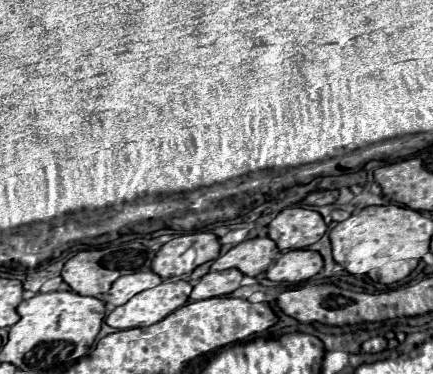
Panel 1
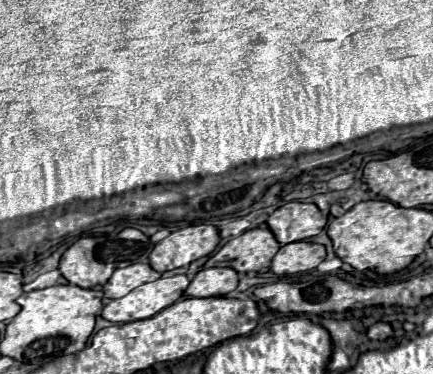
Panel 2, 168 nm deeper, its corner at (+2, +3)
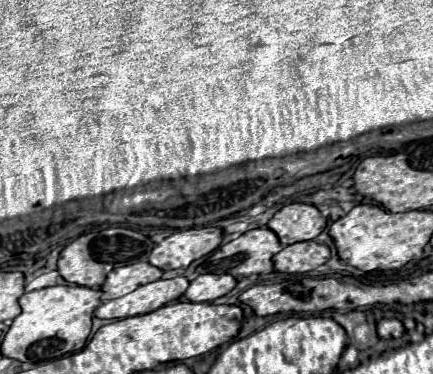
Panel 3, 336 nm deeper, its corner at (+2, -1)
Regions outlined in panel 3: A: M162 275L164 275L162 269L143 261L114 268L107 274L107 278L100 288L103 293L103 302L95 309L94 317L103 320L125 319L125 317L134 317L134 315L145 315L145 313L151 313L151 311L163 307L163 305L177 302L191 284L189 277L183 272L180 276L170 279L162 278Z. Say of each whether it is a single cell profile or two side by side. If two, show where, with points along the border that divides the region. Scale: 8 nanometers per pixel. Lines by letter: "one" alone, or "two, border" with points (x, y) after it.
A: two, border (161, 278), (141, 284), (121, 296), (103, 301)

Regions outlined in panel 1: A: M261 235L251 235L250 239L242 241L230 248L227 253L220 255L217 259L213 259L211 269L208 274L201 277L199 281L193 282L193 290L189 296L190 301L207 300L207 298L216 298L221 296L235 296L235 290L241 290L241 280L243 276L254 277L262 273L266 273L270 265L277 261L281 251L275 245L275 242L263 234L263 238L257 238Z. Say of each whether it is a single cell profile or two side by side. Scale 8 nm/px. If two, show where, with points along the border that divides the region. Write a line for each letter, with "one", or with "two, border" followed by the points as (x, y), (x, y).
A: two, border (210, 271), (235, 268), (243, 275)

